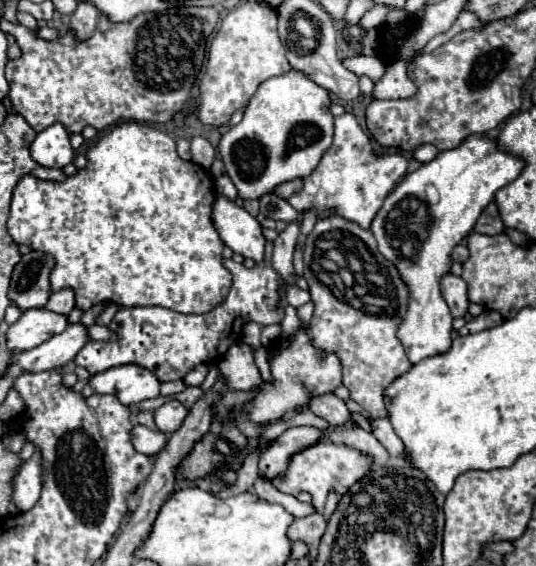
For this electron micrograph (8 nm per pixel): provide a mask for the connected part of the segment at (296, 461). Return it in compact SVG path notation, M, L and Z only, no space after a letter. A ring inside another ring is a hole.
M322 440L316 446L310 446L302 452L298 452L296 456L292 456L290 466L286 470L286 474L282 478L272 480L272 484L292 496L298 496L300 492L308 492L312 496L312 504L316 506L318 512L324 510L328 492L336 492L338 496L344 496L346 490L358 482L360 478L364 478L370 472L372 466L372 456L364 454L356 448L348 448L344 444L334 444L330 440Z

